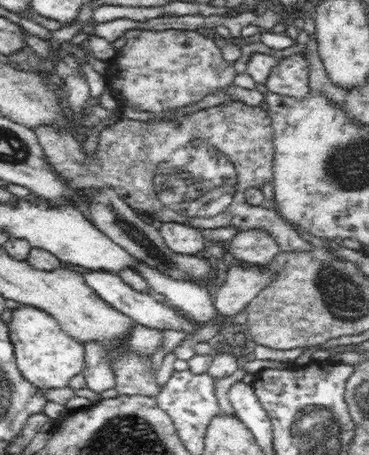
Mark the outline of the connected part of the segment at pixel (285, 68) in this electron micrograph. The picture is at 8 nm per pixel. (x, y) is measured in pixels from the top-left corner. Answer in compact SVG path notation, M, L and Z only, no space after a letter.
M294 54L282 58L272 68L265 86L270 93L304 98L309 96L309 75L309 63L304 54Z

